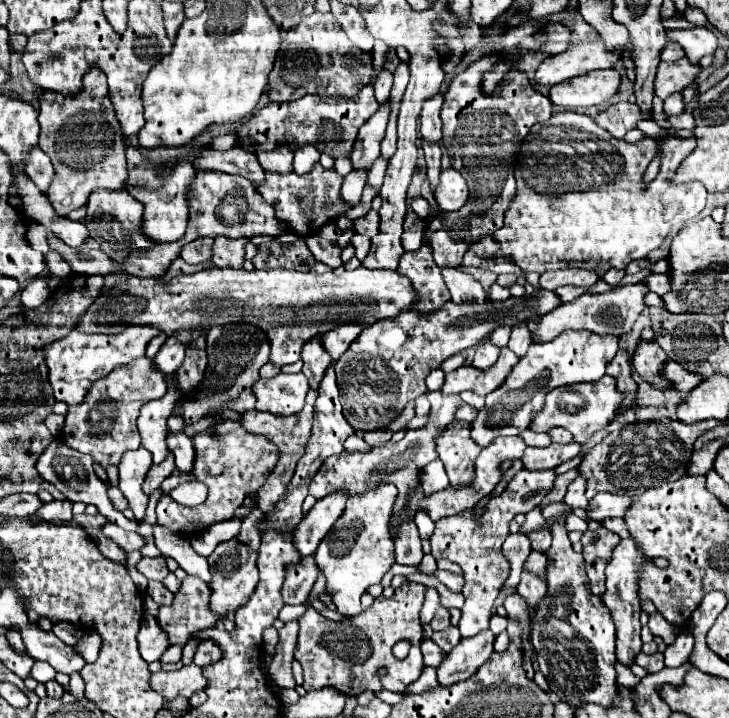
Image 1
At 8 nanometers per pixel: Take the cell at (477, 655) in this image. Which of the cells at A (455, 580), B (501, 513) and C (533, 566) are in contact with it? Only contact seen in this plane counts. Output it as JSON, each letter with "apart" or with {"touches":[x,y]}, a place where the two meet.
{"A":"apart","B":{"touches":[476,634]},"C":"apart"}

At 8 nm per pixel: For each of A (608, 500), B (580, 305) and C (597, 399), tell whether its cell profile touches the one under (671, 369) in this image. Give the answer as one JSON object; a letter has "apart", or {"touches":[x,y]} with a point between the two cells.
{"A":"apart","B":"apart","C":"apart"}

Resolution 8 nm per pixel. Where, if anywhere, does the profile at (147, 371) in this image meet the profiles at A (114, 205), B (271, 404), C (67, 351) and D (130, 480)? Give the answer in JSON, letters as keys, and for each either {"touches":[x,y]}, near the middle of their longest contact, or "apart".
{"A":"apart","B":"apart","C":{"touches":[104,377]},"D":{"touches":[127,451]}}

